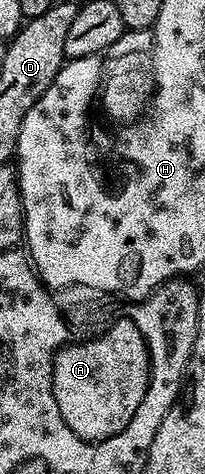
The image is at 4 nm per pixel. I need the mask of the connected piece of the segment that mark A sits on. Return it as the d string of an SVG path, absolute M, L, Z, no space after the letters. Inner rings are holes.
M132 318L126 320L117 320L109 329L102 331L100 334L92 338L83 339L77 348L69 348L61 353L60 360L57 361L57 373L53 381L53 393L55 394L55 402L59 414L63 415L65 406L69 406L69 396L65 396L65 392L75 394L75 398L85 398L89 402L85 402L85 406L81 410L91 412L93 418L89 418L89 424L93 426L85 426L79 430L85 430L89 434L89 442L93 442L93 434L103 434L103 440L111 438L115 434L125 428L127 422L131 422L131 418L137 410L139 410L139 402L143 400L143 393L139 392L139 386L143 390L147 390L151 377L151 348L147 343L144 334L139 330L139 326L135 324ZM115 362L135 362L135 372L107 372L107 364L115 364ZM125 376L133 376L143 378L143 382L135 382L135 386L121 382L127 380ZM97 384L105 384L105 386L97 386ZM99 388L119 388L117 392L101 392ZM111 396L111 400L109 400Z

